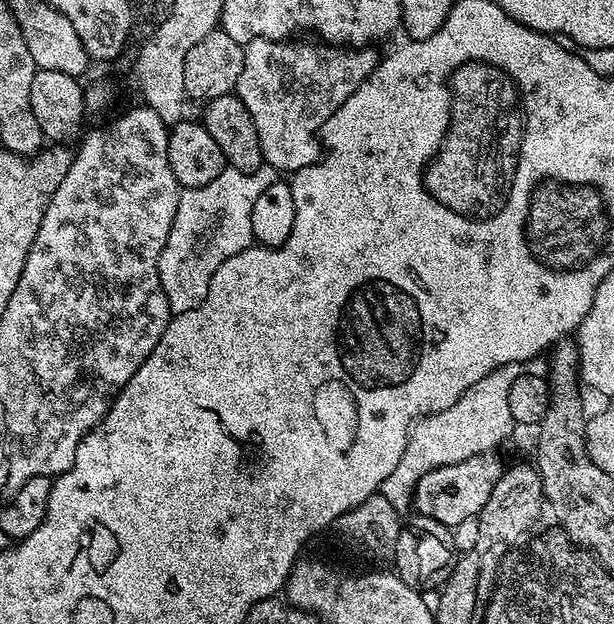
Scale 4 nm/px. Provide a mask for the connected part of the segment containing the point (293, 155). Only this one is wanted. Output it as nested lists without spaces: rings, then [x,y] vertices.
[[[253,39],[244,44],[242,74],[237,80],[236,96],[247,107],[259,134],[264,164],[275,167],[278,173],[292,175],[311,166],[323,153],[319,132],[331,117],[350,98],[376,67],[379,55],[374,48],[363,49],[331,46],[327,43],[279,42]]]

